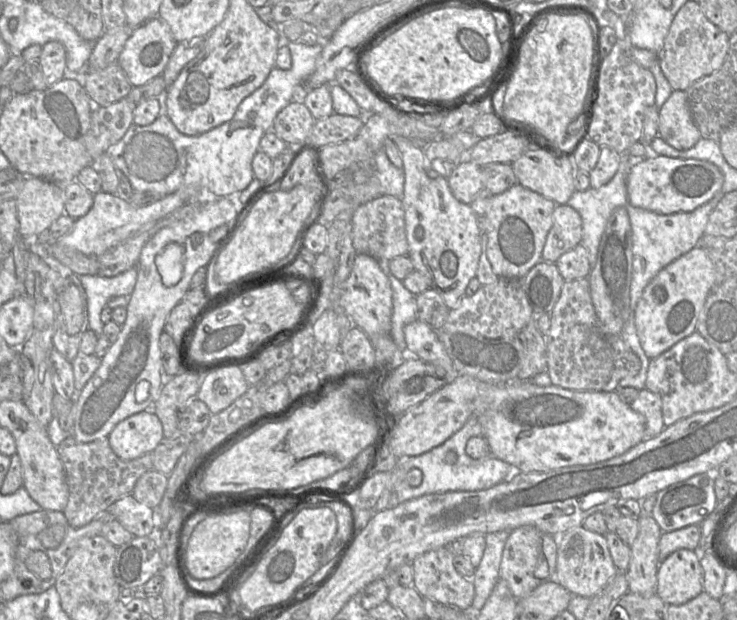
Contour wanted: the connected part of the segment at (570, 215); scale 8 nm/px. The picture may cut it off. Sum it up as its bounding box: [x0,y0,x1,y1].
[542,204,582,263]

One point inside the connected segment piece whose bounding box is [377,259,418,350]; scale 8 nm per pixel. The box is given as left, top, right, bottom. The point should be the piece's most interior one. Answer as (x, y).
(405, 310)

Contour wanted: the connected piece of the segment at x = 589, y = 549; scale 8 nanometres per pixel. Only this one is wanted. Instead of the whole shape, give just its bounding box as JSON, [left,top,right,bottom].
[555,525,618,598]

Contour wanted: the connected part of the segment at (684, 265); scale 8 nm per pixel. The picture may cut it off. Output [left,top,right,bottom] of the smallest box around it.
[634,245,716,359]

